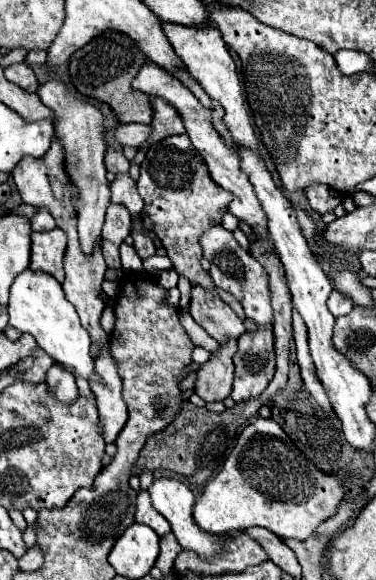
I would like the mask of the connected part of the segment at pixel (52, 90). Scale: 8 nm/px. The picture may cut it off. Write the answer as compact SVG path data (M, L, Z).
M56 77L46 85L38 87L38 97L56 115L56 135L60 137L66 149L66 171L70 175L70 181L80 191L76 199L80 245L84 253L90 253L96 239L100 237L100 231L104 225L104 213L110 205L110 187L108 187L106 169L104 169L104 155L106 155L104 127L102 127L104 115L96 109L96 105L72 95Z

